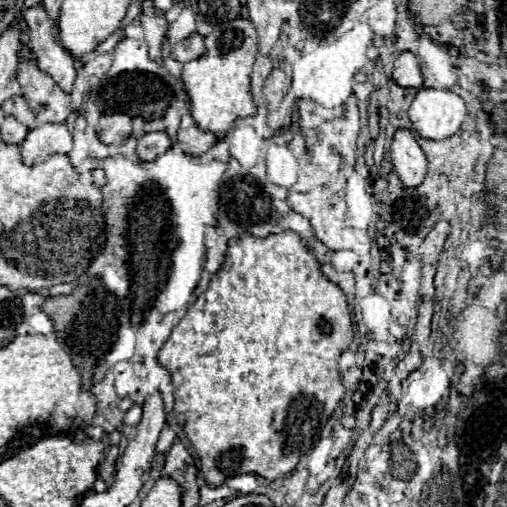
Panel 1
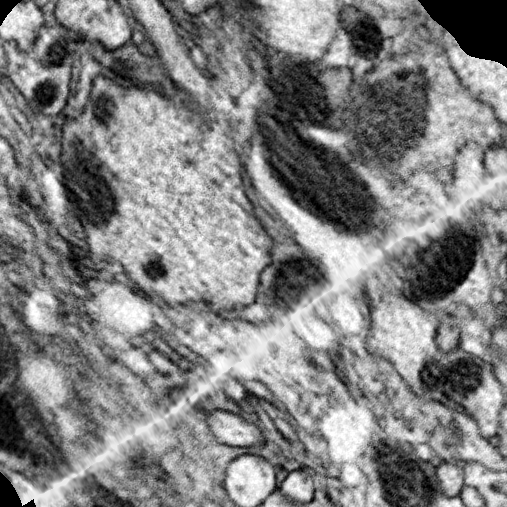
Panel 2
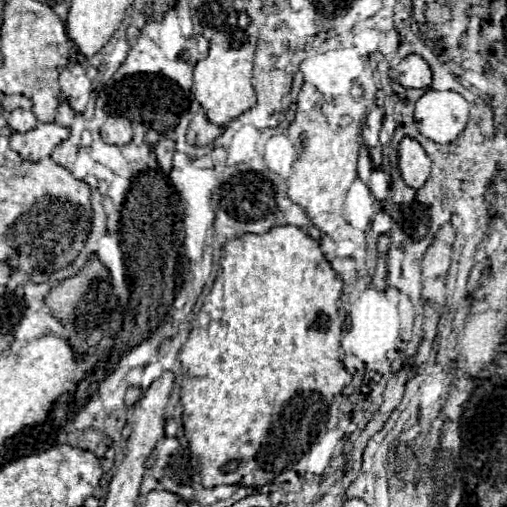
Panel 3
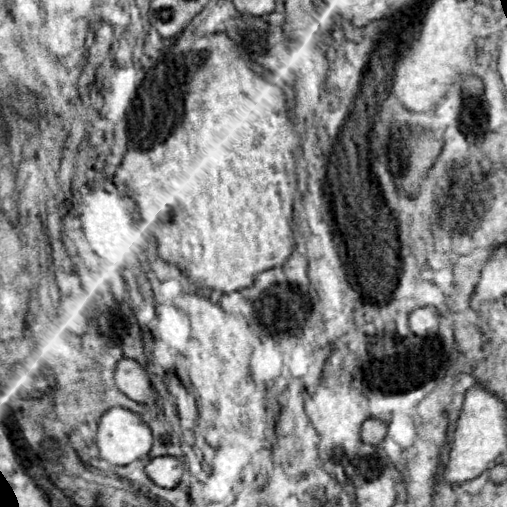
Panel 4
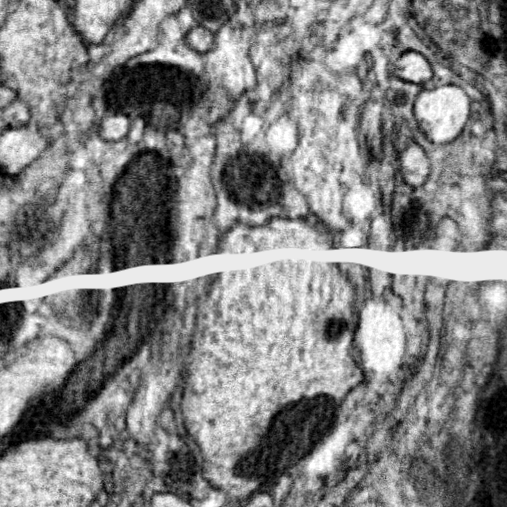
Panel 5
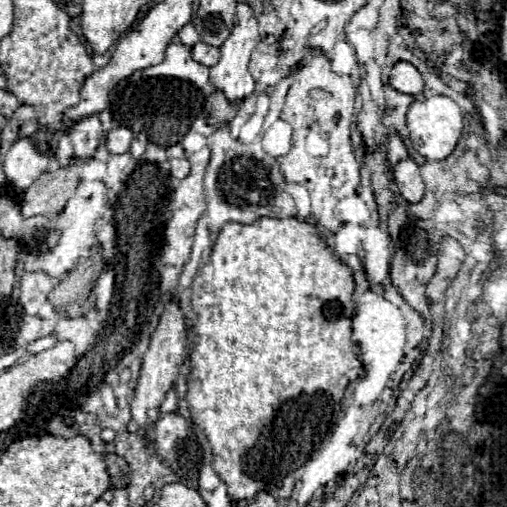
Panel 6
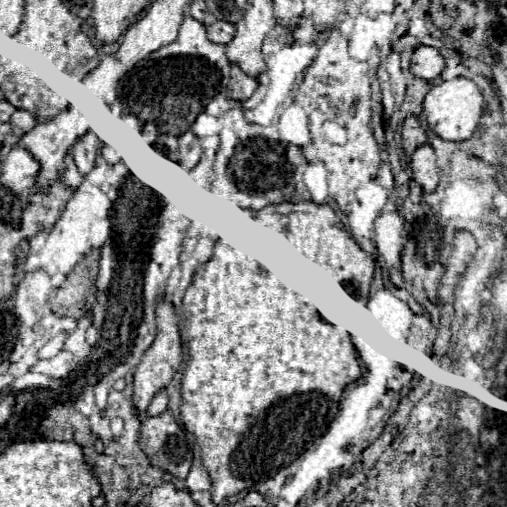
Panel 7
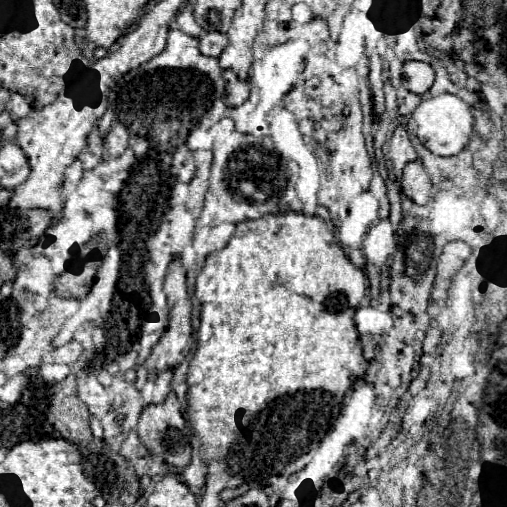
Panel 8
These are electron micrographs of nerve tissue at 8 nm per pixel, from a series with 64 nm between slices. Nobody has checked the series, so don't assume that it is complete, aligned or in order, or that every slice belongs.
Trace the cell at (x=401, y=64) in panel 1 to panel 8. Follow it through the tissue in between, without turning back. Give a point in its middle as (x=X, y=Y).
(x=418, y=77)

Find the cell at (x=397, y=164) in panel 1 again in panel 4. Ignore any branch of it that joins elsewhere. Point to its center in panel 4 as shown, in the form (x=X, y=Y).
(x=131, y=380)

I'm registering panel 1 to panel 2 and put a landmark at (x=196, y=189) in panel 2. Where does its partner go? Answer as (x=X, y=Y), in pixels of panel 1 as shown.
(x=232, y=334)

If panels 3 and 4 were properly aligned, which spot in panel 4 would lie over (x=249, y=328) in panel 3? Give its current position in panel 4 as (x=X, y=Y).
(x=241, y=175)

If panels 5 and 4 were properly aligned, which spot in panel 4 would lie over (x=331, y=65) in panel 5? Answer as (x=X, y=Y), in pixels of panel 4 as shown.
(x=239, y=451)

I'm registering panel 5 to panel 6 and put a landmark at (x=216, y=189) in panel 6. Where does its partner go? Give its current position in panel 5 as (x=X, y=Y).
(x=223, y=183)

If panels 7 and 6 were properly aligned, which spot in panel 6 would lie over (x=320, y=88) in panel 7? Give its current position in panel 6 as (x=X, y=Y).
(x=304, y=100)

